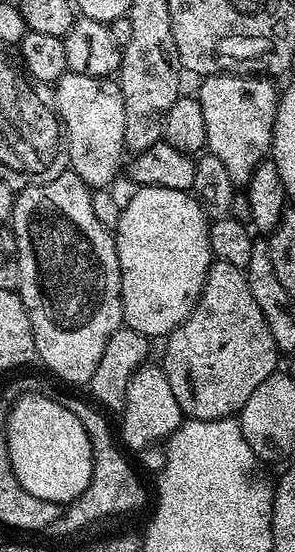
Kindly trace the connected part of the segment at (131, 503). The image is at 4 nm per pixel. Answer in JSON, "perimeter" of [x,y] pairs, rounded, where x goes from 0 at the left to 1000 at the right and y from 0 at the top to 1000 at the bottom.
{"perimeter":[[[197,710],[183,714],[183,721],[193,730],[207,730],[224,741],[247,745],[247,752],[261,752],[261,759],[275,759],[275,774],[288,774],[288,781],[302,788],[302,803],[315,810],[315,861],[302,882],[261,906],[237,909],[210,924],[207,940],[190,944],[180,953],[183,964],[254,966],[264,958],[302,957],[319,944],[336,944],[346,937],[390,937],[400,929],[444,929],[454,922],[478,920],[498,908],[498,893],[485,888],[468,861],[458,859],[461,844],[454,841],[444,844],[431,837],[427,824],[434,826],[434,822],[410,812],[407,801],[383,783],[383,770],[346,755],[353,750],[305,725],[278,726],[275,721],[251,719],[241,712]]]}

